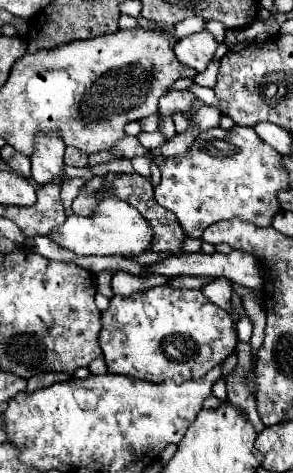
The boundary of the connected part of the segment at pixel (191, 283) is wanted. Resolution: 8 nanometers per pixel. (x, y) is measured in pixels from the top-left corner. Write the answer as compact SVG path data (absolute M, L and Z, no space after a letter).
M179 276L179 278L173 278L167 282L167 286L173 286L173 288L201 288L205 286L207 282L211 282L211 278L193 278L193 276Z

